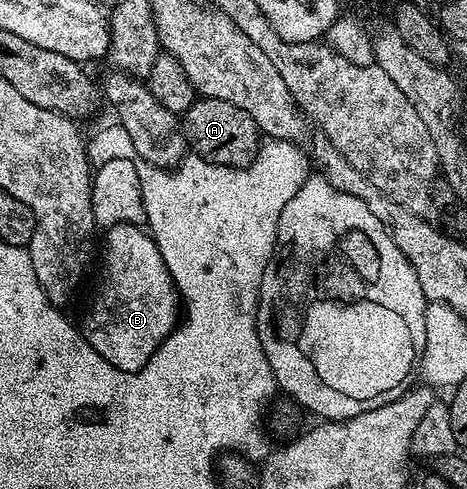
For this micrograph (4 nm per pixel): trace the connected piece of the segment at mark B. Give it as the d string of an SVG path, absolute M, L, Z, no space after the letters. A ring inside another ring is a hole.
M119 223L107 228L103 235L104 260L100 263L100 280L96 283L96 292L88 303L88 312L85 313L79 330L85 343L91 343L93 349L100 352L101 359L110 365L123 371L141 371L156 348L176 330L177 320L182 315L182 304L176 294L174 281L162 261L162 253L158 253L158 245L147 230L134 223Z

